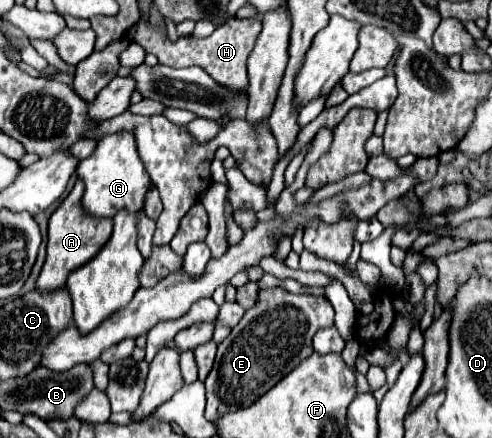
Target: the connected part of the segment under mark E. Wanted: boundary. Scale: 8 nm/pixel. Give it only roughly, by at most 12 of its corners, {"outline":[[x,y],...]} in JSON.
{"outline":[[259,291],[219,343],[207,421],[247,407],[335,325],[325,297]]}

